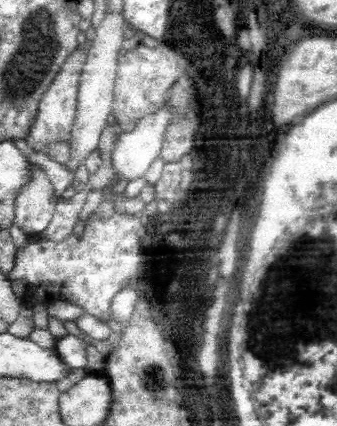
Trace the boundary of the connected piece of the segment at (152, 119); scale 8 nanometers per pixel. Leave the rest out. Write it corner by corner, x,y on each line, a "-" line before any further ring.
164,102
158,112
144,116
131,131
122,132
116,138
111,160
120,177
129,181
142,178
153,160
161,154
163,136
170,122
168,106

